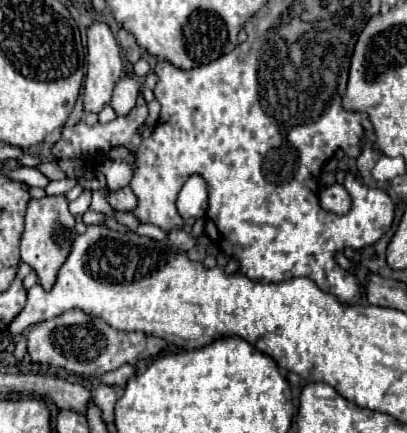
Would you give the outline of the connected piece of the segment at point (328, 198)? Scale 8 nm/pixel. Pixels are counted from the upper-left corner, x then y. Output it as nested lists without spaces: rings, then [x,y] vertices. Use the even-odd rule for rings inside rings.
[[[334,183],[320,193],[320,205],[330,213],[346,213],[350,209],[350,195],[344,185]]]

